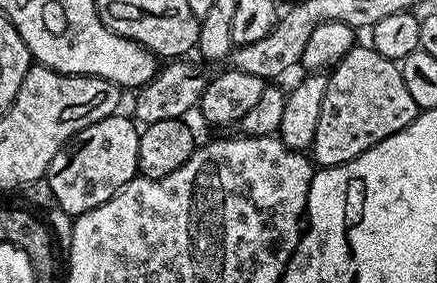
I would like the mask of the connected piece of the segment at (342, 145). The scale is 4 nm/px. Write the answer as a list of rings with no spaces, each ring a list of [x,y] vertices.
[[[354,45],[328,72],[327,78],[327,93],[323,93],[323,109],[311,148],[312,162],[318,168],[338,167],[359,157],[379,141],[399,133],[399,129],[407,129],[419,114],[403,82],[400,66],[371,45]]]

